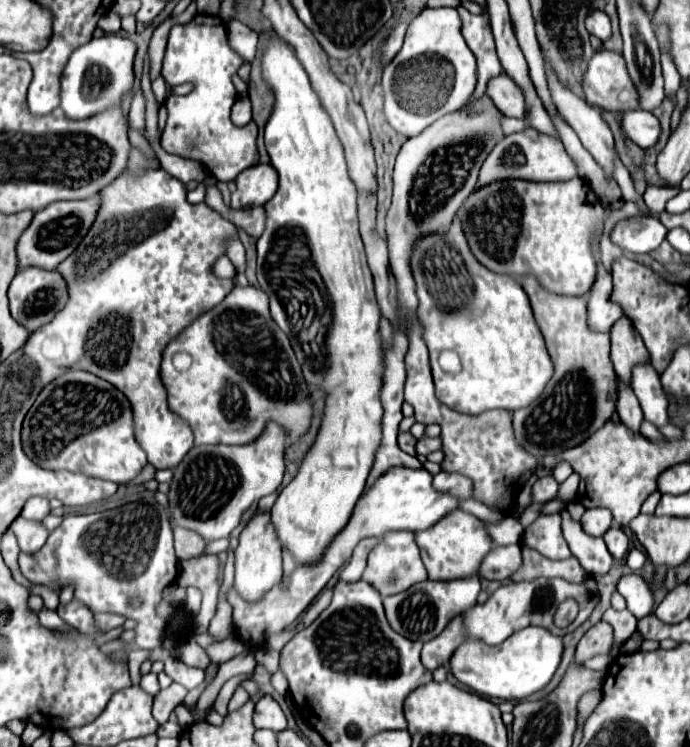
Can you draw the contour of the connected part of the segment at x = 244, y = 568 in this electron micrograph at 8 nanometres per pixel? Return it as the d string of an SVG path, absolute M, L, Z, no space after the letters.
M255 513L251 521L239 535L239 545L235 549L235 589L247 601L259 601L275 583L281 581L283 567L281 567L281 543L271 523L271 515Z

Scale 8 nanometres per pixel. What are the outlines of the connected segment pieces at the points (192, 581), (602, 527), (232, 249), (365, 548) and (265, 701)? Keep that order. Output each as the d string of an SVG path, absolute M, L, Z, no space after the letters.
M203 555L187 561L179 561L179 575L177 585L181 587L199 587L203 593L203 603L199 615L193 619L195 633L205 633L209 627L209 621L215 615L217 605L217 557L215 555Z
M591 507L583 513L581 517L581 525L589 535L595 537L603 537L605 531L613 525L613 517L611 511L607 507Z
M237 234L227 242L225 255L233 261L237 273L243 273L243 271L245 271L246 251Z
M367 537L367 539L361 539L361 541L357 543L355 551L353 551L351 561L343 567L343 571L341 571L339 577L341 577L343 581L347 581L347 583L359 581L361 575L363 575L363 571L365 571L365 565L367 565L367 555L369 555L369 551L371 551L379 541L381 541L379 537Z
M263 695L255 703L255 713L253 713L253 723L257 729L271 729L271 731L283 731L287 729L287 719L277 705L277 701L271 695Z

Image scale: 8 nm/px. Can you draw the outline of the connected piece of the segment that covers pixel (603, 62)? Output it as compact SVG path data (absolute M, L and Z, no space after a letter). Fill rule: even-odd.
M597 51L585 73L587 103L607 111L639 109L639 93L627 73L625 59L613 51Z

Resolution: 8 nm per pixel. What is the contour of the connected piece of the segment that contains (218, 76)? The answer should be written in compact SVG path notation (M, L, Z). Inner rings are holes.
M199 13L191 23L173 25L163 63L163 79L171 87L191 83L193 89L185 97L171 93L165 99L167 127L161 135L161 147L167 153L201 161L217 181L233 181L243 169L255 165L259 161L255 145L257 125L249 123L245 127L237 127L229 119L231 107L237 99L231 75L237 73L243 59L229 47L223 21Z

